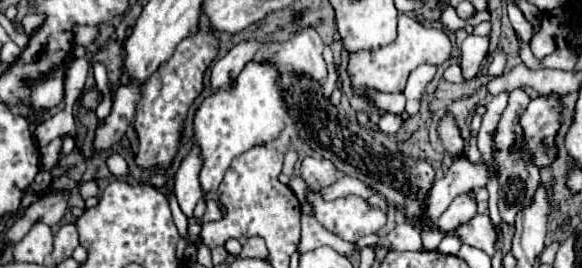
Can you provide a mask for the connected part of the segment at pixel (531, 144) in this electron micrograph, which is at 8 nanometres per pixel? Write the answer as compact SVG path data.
M547 95L533 99L519 121L525 133L525 145L537 167L551 165L557 155L555 135L559 129L559 115L559 97Z

